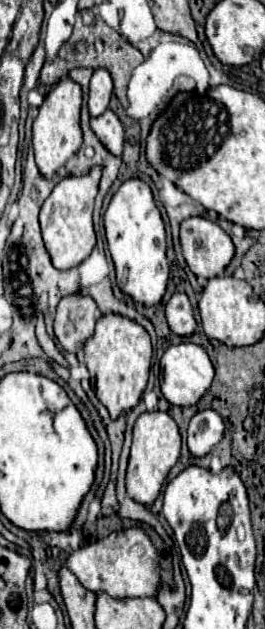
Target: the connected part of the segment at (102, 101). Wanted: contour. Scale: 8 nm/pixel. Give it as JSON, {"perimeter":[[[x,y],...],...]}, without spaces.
{"perimeter":[[[94,70],[94,76],[90,80],[90,92],[88,92],[88,112],[92,118],[106,112],[108,102],[112,96],[112,78],[108,70]]]}

